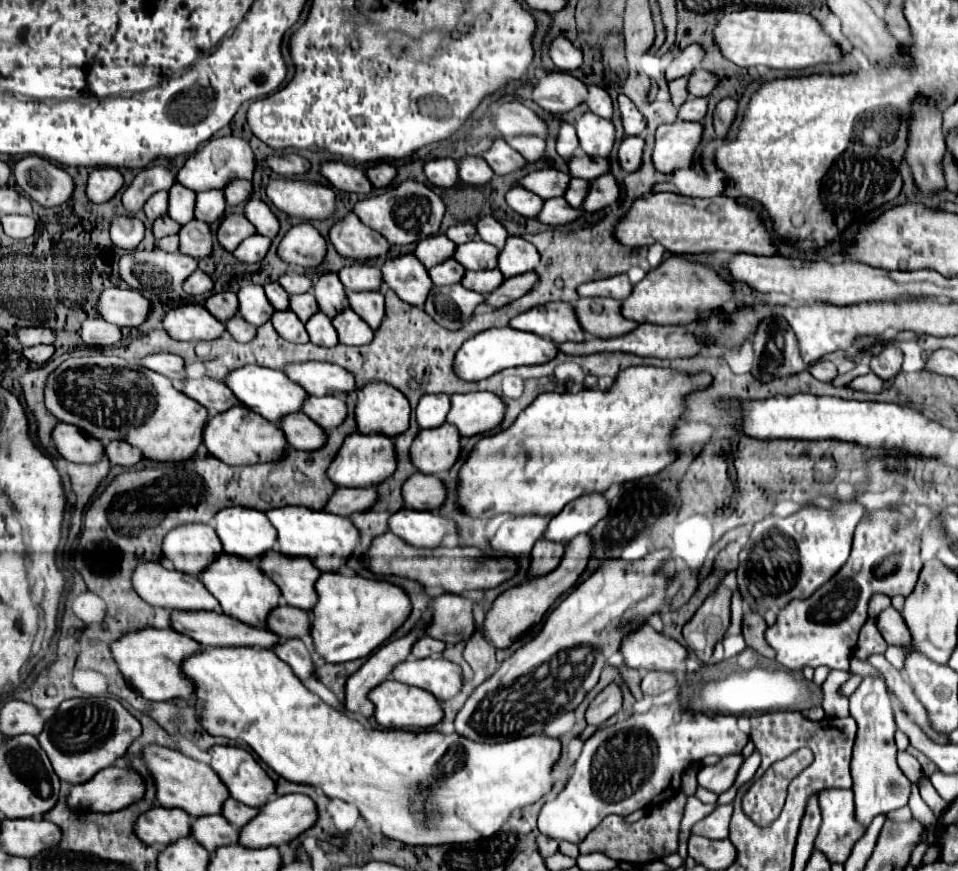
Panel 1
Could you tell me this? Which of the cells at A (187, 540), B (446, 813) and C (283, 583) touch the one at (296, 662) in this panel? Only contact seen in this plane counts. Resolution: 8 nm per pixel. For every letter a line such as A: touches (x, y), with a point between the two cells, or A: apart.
A: apart
B: touches (286, 664)
C: apart

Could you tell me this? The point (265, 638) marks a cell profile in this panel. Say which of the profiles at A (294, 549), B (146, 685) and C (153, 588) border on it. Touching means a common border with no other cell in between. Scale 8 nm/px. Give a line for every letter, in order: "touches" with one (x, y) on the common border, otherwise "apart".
A: apart
B: touches (186, 636)
C: touches (194, 610)

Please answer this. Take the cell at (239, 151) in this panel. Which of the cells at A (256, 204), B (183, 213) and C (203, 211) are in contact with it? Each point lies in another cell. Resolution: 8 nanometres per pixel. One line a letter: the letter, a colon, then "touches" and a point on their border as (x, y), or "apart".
A: apart
B: touches (185, 186)
C: touches (209, 190)

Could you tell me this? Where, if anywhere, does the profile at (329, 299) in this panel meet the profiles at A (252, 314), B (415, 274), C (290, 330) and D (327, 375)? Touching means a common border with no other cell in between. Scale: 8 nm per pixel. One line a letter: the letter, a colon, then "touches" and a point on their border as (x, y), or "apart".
A: apart
B: apart
C: apart
D: apart

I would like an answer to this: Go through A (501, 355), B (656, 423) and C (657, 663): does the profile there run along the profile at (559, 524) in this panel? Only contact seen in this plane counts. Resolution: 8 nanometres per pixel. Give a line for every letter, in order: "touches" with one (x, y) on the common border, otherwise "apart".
A: apart
B: touches (574, 501)
C: apart

